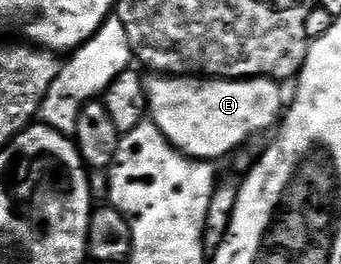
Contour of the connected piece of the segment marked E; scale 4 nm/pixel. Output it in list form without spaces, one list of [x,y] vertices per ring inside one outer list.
[[[152,73],[143,80],[145,97],[147,99],[147,114],[150,116],[151,122],[158,125],[158,129],[166,137],[166,141],[172,147],[176,147],[184,155],[189,155],[191,159],[203,159],[205,161],[220,161],[223,155],[231,156],[237,149],[243,148],[244,143],[251,135],[256,135],[264,127],[264,87],[266,87],[263,79],[210,79],[207,77],[193,77],[190,75],[162,75]]]

